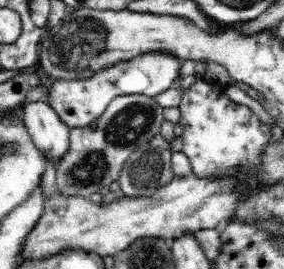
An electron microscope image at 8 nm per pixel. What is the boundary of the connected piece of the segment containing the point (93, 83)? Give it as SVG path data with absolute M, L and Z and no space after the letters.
M165 50L146 51L126 62L115 62L89 78L79 78L71 81L51 79L45 83L48 102L55 108L59 117L70 129L90 126L106 110L111 100L123 95L146 95L155 97L159 93L171 89L173 83L179 79L183 59L169 54Z

